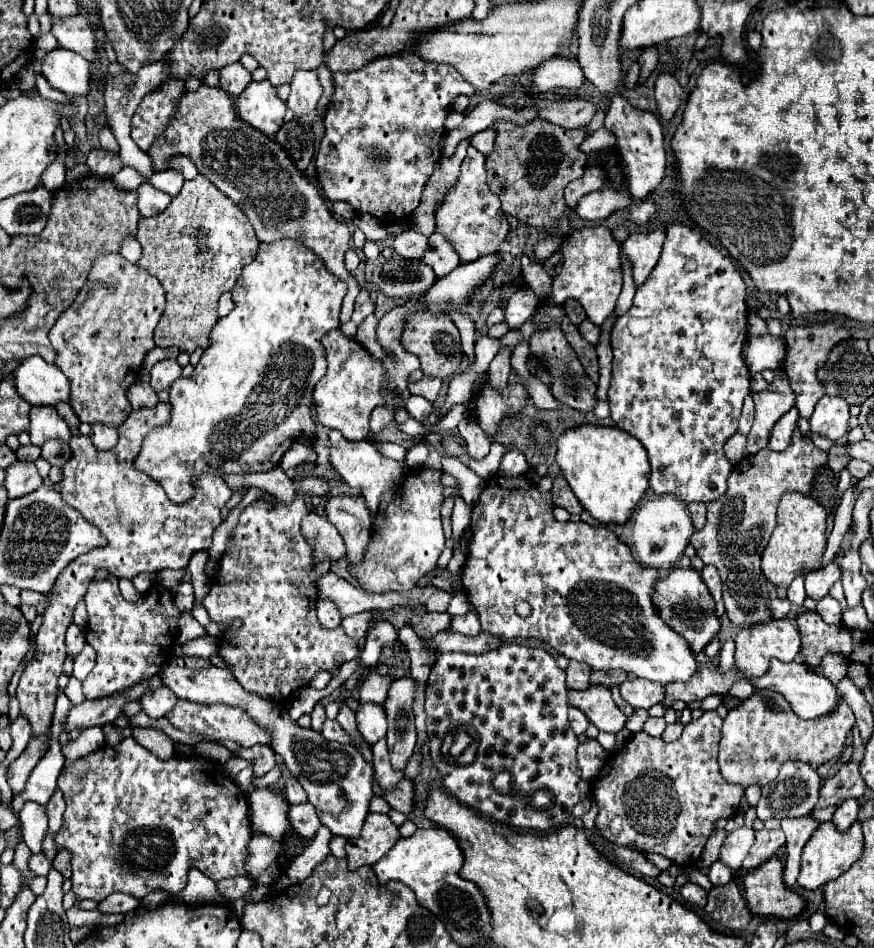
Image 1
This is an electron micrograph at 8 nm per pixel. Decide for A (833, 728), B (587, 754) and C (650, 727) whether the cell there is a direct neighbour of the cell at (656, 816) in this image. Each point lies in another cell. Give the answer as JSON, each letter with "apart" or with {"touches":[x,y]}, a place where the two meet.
{"A":{"touches":[718,762]},"B":{"touches":[600,770]},"C":{"touches":[650,734]}}

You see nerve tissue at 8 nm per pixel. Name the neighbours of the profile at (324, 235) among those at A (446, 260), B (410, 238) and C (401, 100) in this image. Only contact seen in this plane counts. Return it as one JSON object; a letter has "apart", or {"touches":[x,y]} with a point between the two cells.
{"A":"apart","B":"apart","C":{"touches":[321,192]}}

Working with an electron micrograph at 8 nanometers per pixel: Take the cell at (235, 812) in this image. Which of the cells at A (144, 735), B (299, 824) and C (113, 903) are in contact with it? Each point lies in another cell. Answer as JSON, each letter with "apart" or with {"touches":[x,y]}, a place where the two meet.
{"A":{"touches":[150,750]},"B":"apart","C":{"touches":[121,892]}}

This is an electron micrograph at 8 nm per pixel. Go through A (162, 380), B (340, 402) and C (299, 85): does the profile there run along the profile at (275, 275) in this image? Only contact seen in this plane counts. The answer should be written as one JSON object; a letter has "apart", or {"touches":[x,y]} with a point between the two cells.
{"A":{"touches":[173,383]},"B":{"touches":[325,371]},"C":"apart"}

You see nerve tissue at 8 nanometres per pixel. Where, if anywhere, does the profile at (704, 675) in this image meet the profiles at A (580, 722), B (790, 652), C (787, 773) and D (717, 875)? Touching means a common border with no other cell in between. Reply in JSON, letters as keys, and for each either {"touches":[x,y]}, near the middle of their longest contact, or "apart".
{"A":"apart","B":{"touches":[740,671]},"C":"apart","D":"apart"}

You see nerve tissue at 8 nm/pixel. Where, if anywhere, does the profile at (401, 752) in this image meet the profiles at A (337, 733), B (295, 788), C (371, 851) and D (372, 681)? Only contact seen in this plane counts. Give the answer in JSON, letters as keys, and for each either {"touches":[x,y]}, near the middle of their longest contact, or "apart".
{"A":"apart","B":"apart","C":"apart","D":{"touches":[388,689]}}

